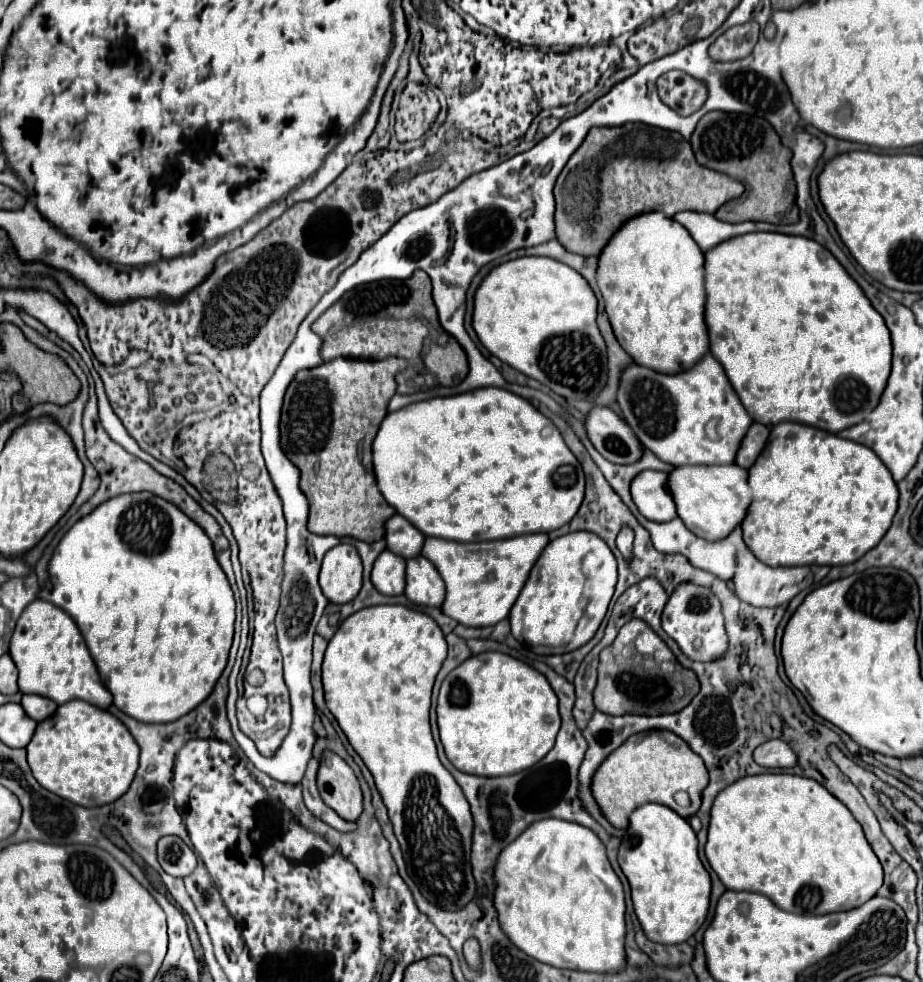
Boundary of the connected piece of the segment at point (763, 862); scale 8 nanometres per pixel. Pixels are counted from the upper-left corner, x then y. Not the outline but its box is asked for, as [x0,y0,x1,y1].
[706,773,884,915]

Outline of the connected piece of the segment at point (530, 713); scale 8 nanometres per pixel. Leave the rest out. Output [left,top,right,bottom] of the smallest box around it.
[436,651,561,777]

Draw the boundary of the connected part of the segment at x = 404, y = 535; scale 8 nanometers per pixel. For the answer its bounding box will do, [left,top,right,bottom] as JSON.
[384,515,426,559]

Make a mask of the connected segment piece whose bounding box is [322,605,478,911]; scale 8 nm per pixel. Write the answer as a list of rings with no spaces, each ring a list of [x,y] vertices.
[[[404,605],[364,607],[352,613],[328,641],[322,665],[322,683],[330,713],[336,717],[350,745],[374,777],[376,789],[388,809],[394,835],[400,843],[408,875],[430,903],[446,911],[460,911],[478,891],[470,863],[474,819],[460,785],[436,755],[428,723],[432,685],[446,653],[448,645],[444,633],[432,617]]]

